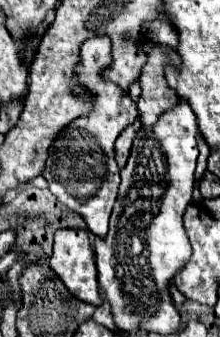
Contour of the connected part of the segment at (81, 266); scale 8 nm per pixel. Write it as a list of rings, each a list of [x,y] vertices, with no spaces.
[[[60,229],[54,237],[54,253],[50,257],[50,267],[76,299],[90,303],[94,307],[98,307],[102,303],[102,297],[98,291],[98,281],[96,281],[94,249],[92,249],[92,243],[90,243],[86,231],[82,231],[82,229]]]

